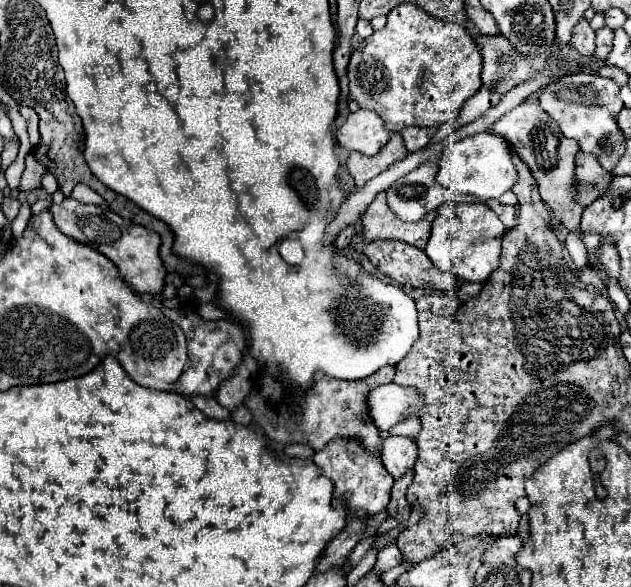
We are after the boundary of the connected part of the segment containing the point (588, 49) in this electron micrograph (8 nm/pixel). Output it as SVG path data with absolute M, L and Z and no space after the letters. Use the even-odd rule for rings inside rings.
M582 20L578 26L576 26L576 32L572 36L572 46L576 48L576 52L584 58L584 60L594 60L594 32L590 28L590 24L586 20Z

